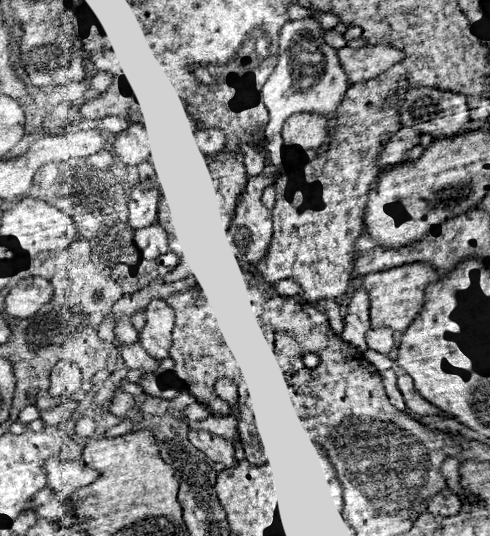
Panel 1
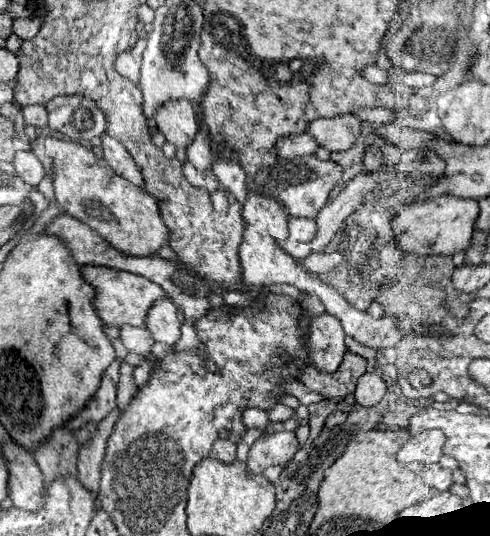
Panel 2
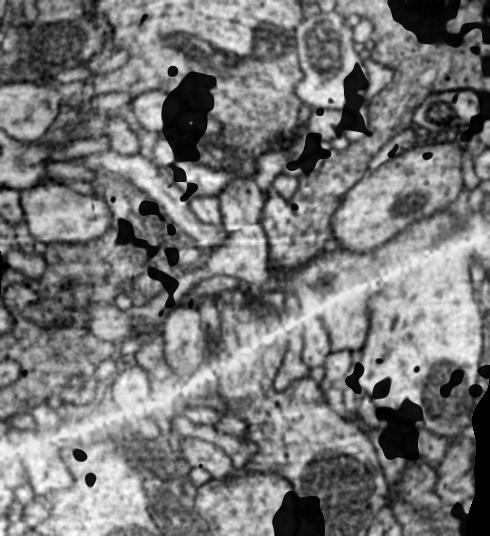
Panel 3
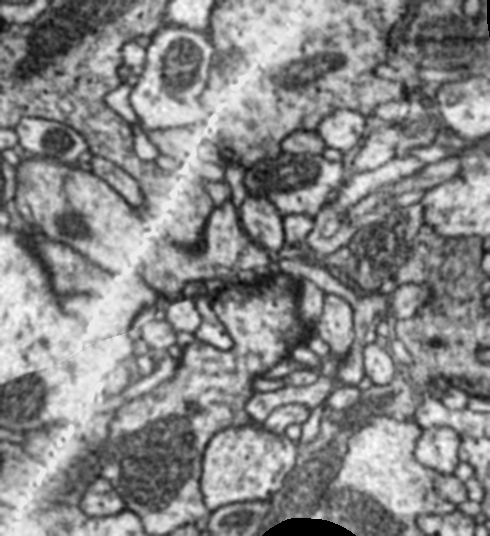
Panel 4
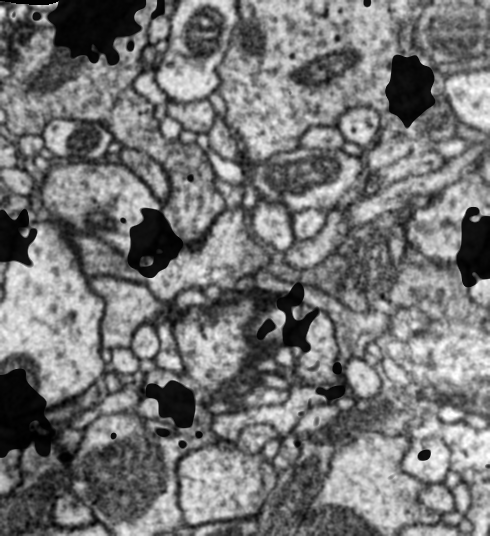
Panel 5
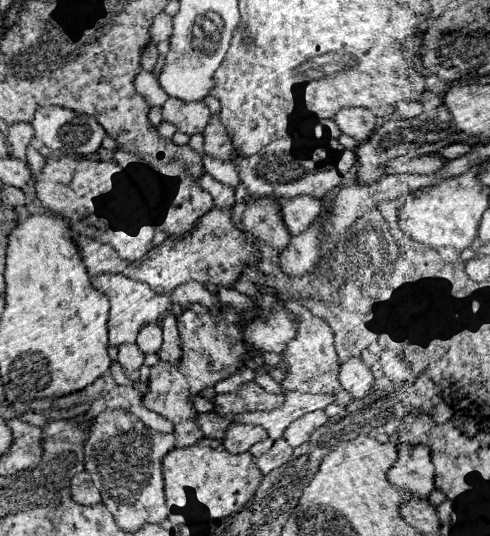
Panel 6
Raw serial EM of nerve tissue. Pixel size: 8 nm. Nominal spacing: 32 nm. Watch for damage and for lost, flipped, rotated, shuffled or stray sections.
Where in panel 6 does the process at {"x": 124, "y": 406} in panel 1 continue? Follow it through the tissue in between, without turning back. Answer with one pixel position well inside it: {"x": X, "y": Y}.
{"x": 355, "y": 376}

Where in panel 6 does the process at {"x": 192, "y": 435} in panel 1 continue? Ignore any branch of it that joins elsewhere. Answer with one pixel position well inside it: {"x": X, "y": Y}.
{"x": 241, "y": 437}

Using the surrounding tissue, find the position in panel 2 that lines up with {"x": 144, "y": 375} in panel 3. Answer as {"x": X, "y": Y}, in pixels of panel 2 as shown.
{"x": 359, "y": 377}

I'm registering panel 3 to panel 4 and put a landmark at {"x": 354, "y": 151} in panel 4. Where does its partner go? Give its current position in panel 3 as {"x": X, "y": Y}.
{"x": 141, "y": 133}

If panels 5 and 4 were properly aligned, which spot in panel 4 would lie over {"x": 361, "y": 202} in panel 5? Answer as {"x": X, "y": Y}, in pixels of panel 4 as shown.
{"x": 343, "y": 206}

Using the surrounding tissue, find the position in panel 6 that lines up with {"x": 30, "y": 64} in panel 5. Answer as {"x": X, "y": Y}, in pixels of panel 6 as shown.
{"x": 24, "y": 43}

